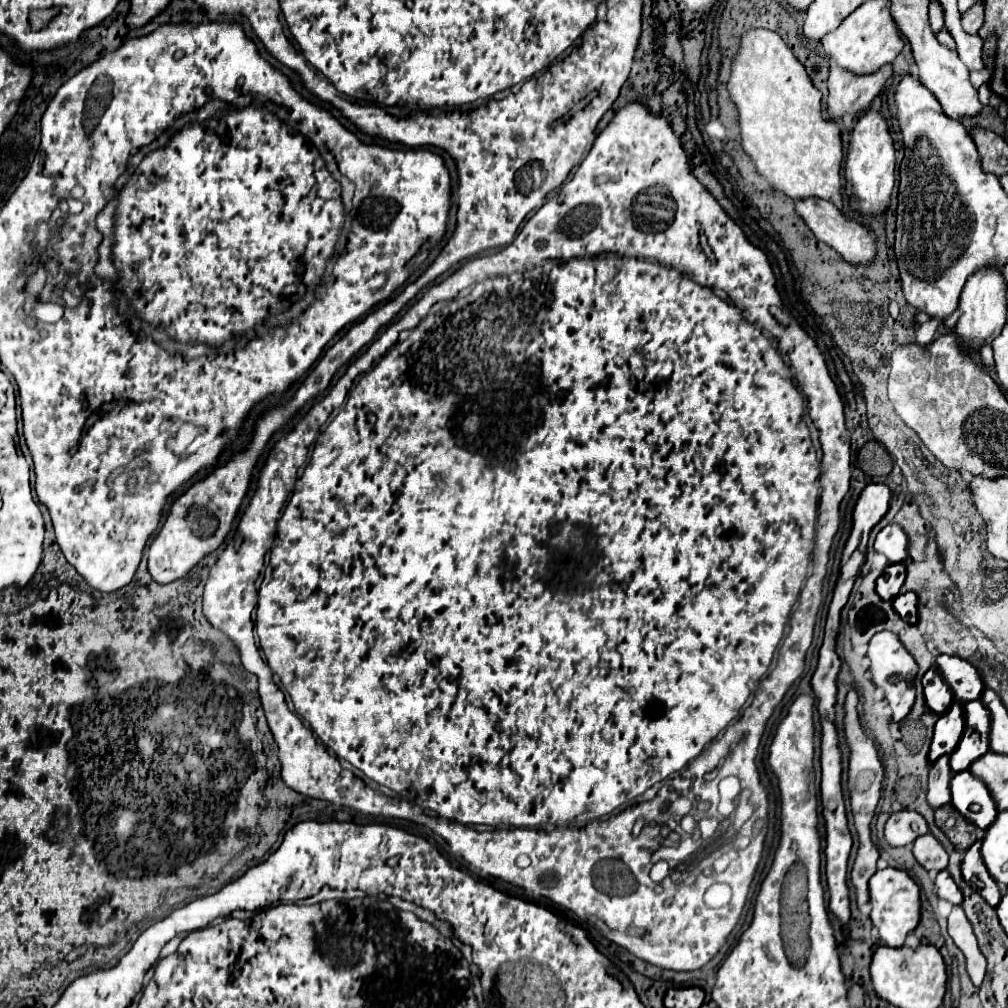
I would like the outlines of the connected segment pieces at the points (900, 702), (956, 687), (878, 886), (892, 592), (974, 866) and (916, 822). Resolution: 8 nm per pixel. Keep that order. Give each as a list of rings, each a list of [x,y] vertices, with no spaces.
[[[878,632],[872,636],[872,640],[868,644],[868,658],[870,658],[872,682],[874,682],[874,686],[884,688],[884,696],[888,700],[888,706],[892,708],[892,720],[894,722],[902,720],[914,704],[912,680],[918,672],[914,658],[908,654],[908,650],[902,646],[902,642],[892,632]]]
[[[938,656],[936,658],[936,670],[944,678],[944,682],[950,686],[954,694],[954,702],[970,702],[980,698],[980,690],[984,690],[984,682],[976,668],[958,658],[958,656]]]
[[[884,868],[878,870],[868,884],[870,890],[870,904],[872,904],[872,914],[870,920],[878,928],[878,936],[886,946],[898,948],[904,944],[906,934],[910,934],[920,918],[920,888],[918,884],[908,876],[904,870],[896,868]]]
[[[890,564],[884,574],[876,580],[876,594],[882,600],[894,600],[900,594],[900,586],[904,584],[906,570],[904,564]]]
[[[980,840],[966,850],[964,860],[960,864],[960,870],[962,870],[962,876],[968,886],[972,886],[990,906],[998,906],[1000,890],[980,858]]]
[[[912,810],[894,812],[884,826],[884,838],[894,848],[912,844],[918,836],[926,832],[928,832],[926,820],[918,812],[912,812]]]

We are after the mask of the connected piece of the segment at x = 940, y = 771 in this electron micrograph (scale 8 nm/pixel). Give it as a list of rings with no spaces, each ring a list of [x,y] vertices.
[[[948,756],[946,758],[938,758],[928,774],[928,792],[926,792],[926,800],[932,808],[940,808],[944,804],[950,802],[950,794],[948,794],[948,782],[952,778],[950,766],[948,766]]]

